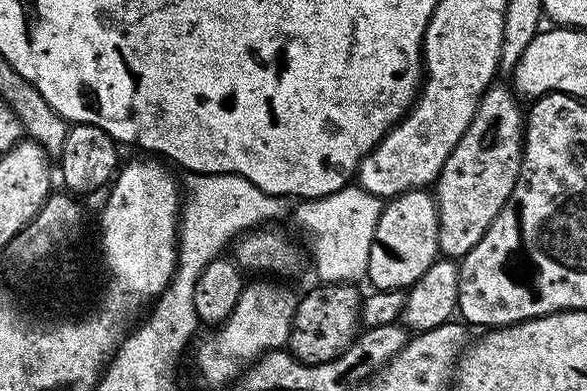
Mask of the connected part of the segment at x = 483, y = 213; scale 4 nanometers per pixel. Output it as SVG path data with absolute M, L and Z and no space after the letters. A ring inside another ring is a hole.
M498 86L486 88L464 137L438 175L438 249L448 260L461 260L484 237L513 193L522 168L524 111L518 108L519 96L509 86Z

